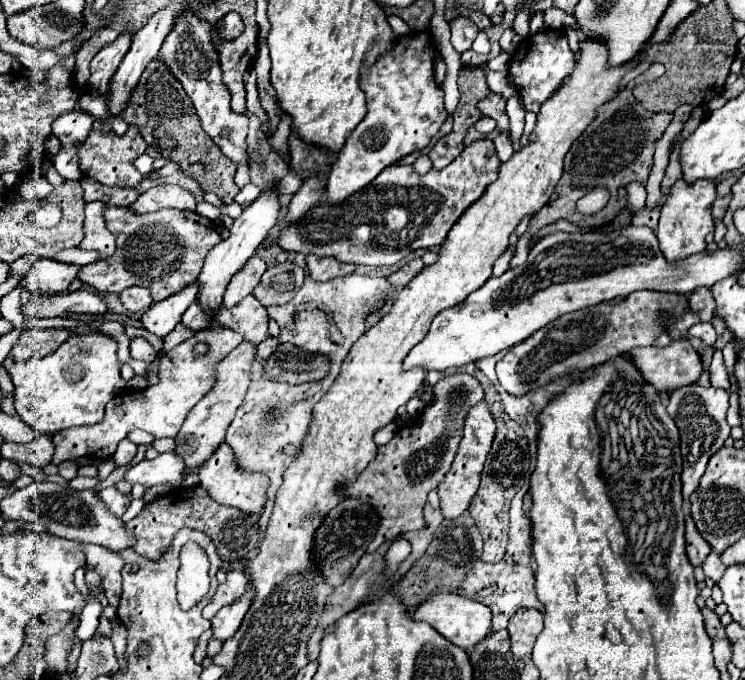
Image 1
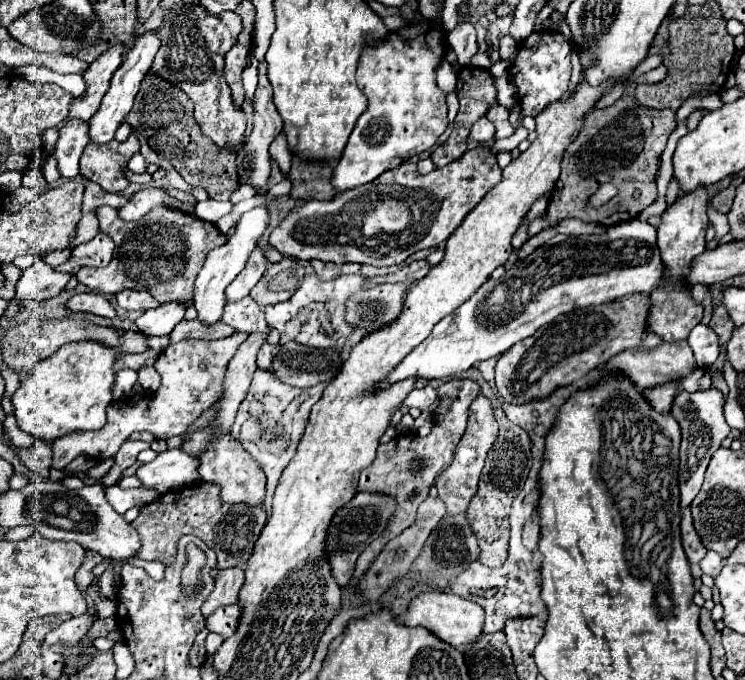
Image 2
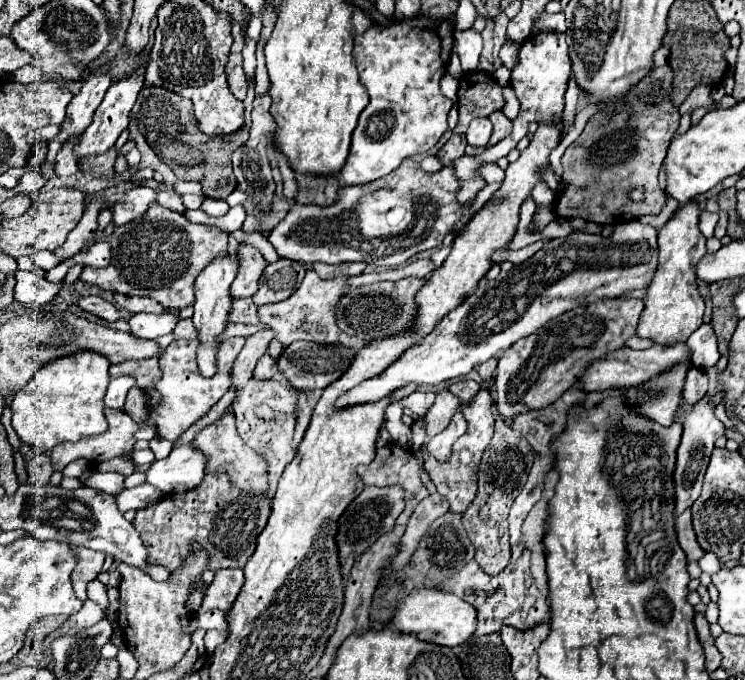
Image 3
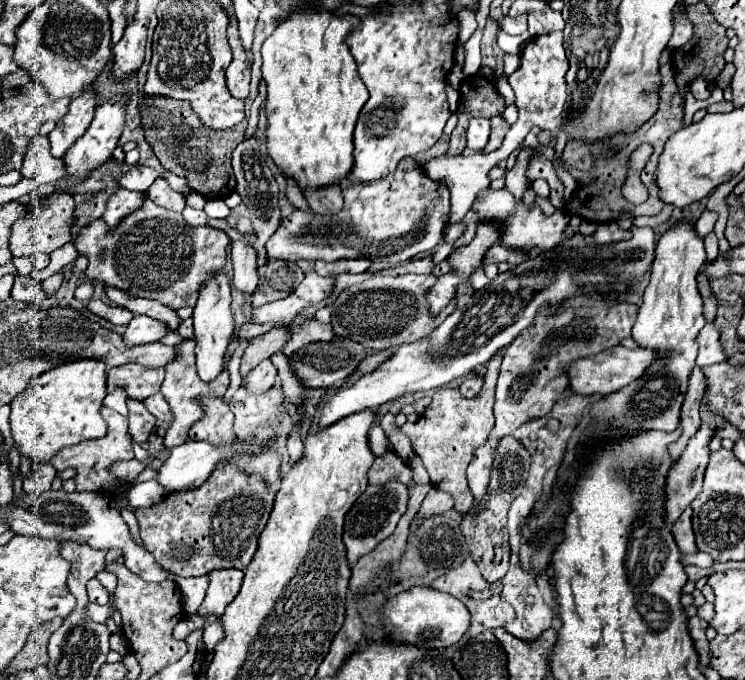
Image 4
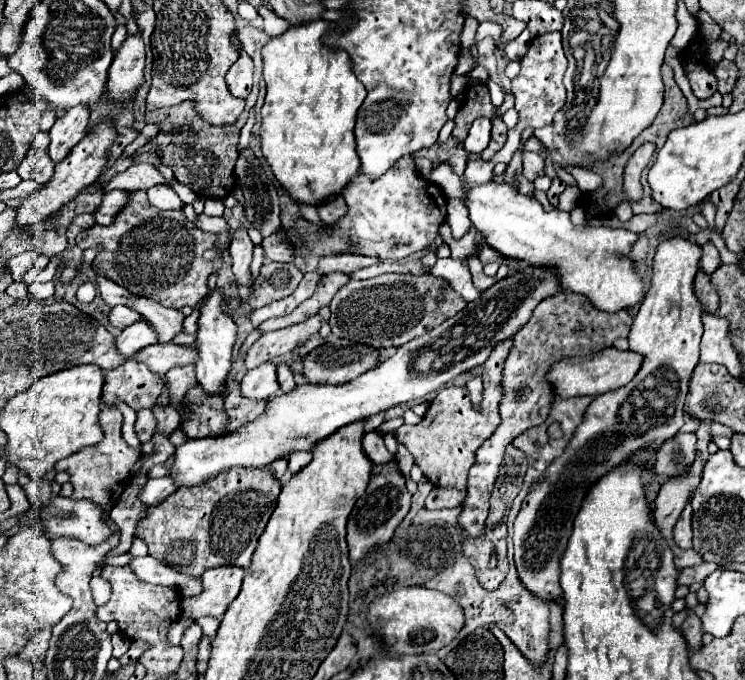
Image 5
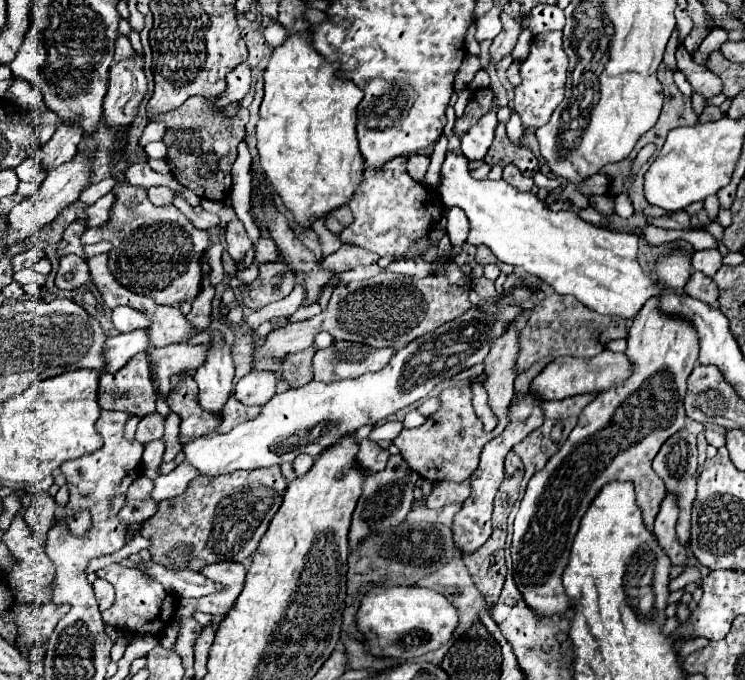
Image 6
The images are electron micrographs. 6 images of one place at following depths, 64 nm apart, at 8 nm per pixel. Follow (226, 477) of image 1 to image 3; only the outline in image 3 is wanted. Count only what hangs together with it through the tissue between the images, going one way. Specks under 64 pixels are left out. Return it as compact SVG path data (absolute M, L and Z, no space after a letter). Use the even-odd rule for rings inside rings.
M224 412L220 420L206 426L194 438L194 444L202 450L202 454L206 454L206 474L226 474L234 488L242 492L250 492L250 494L264 494L264 484L268 484L266 462L258 460L260 456L252 448L242 444L240 436L236 434L236 424L232 414Z

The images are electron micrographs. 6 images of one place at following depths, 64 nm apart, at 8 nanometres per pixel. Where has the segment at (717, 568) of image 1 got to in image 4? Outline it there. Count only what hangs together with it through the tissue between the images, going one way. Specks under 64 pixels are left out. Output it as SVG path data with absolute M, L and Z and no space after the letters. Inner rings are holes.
M704 554L704 556L682 556L682 564L686 566L686 564L696 564L696 566L700 566L700 568L712 568L714 566L714 560L708 556L708 554Z

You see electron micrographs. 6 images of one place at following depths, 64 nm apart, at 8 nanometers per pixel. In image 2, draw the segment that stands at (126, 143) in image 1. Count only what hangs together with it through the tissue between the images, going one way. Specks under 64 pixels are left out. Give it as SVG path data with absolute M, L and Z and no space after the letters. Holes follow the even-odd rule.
M130 134L126 142L106 142L106 146L96 146L90 142L80 158L80 174L92 182L98 182L104 190L122 192L130 186L126 176L128 160L140 152L140 140Z

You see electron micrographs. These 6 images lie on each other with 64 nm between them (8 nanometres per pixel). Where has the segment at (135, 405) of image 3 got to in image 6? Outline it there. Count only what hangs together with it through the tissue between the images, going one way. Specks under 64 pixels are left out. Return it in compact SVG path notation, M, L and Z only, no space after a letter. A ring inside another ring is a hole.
M154 412L140 420L138 430L136 430L136 440L142 444L148 444L158 438L162 438L162 414Z

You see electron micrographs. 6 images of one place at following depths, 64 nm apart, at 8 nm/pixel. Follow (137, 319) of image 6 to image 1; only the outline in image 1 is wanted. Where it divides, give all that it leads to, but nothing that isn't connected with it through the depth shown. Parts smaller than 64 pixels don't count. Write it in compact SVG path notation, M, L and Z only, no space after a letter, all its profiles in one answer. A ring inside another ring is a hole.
M76 290L62 294L30 294L22 302L24 318L54 318L54 316L70 316L70 314L104 314L108 308L100 300L100 296Z

